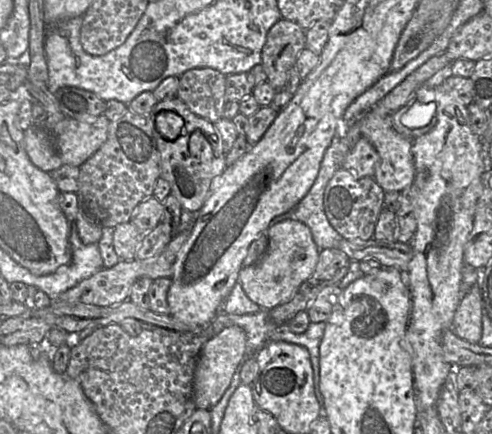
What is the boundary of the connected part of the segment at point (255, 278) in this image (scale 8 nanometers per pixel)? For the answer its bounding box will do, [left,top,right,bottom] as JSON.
[238,218,319,310]

